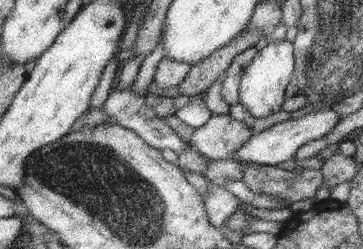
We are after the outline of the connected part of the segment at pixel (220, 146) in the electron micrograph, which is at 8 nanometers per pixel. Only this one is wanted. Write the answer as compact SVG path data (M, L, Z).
M211 113L208 121L193 129L192 147L209 161L226 160L235 155L236 149L252 137L248 122L240 122L227 114Z

